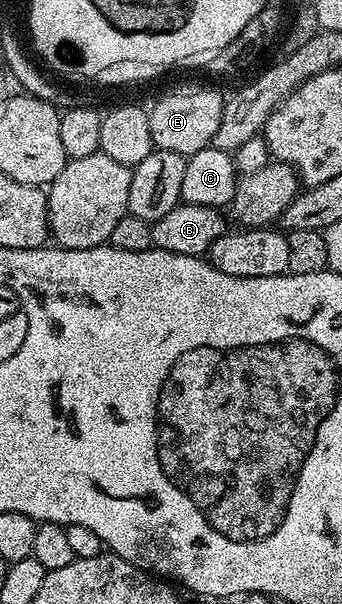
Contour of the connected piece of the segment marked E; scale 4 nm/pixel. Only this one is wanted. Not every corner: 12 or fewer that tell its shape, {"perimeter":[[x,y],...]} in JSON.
{"perimeter":[[179,91],[149,107],[152,144],[188,157],[210,147],[225,95]]}

